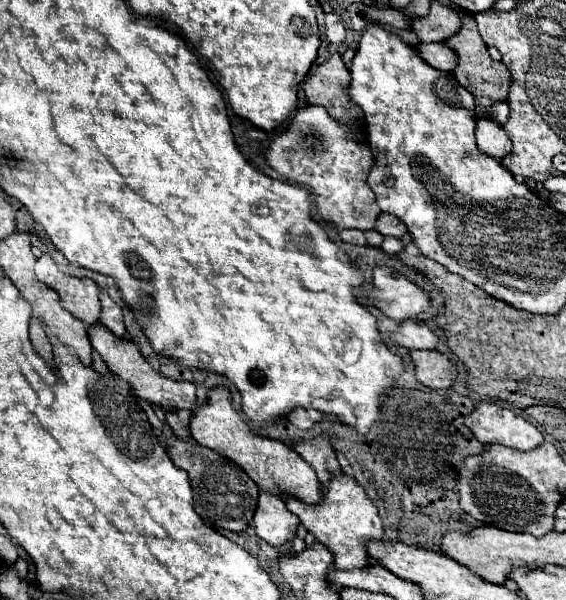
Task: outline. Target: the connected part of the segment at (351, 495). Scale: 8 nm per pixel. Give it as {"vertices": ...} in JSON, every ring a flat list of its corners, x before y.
{"vertices":[[337,474,325,490,323,502,317,506,305,506,295,498,287,498,287,508,299,516,301,524,321,542,335,558,335,570,365,570,371,566,367,554,367,540,383,540,383,522,375,504,367,498,365,490,349,476]]}

